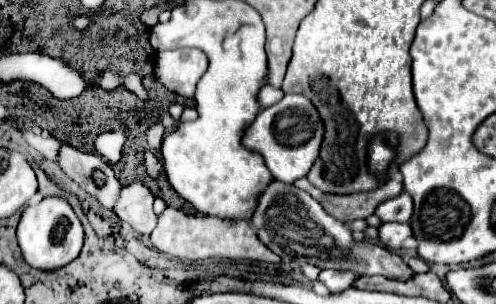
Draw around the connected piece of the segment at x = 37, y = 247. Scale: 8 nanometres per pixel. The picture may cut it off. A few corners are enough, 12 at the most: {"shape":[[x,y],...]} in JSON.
{"shape":[[65,199],[23,211],[27,265],[53,271],[79,257],[83,227]]}

